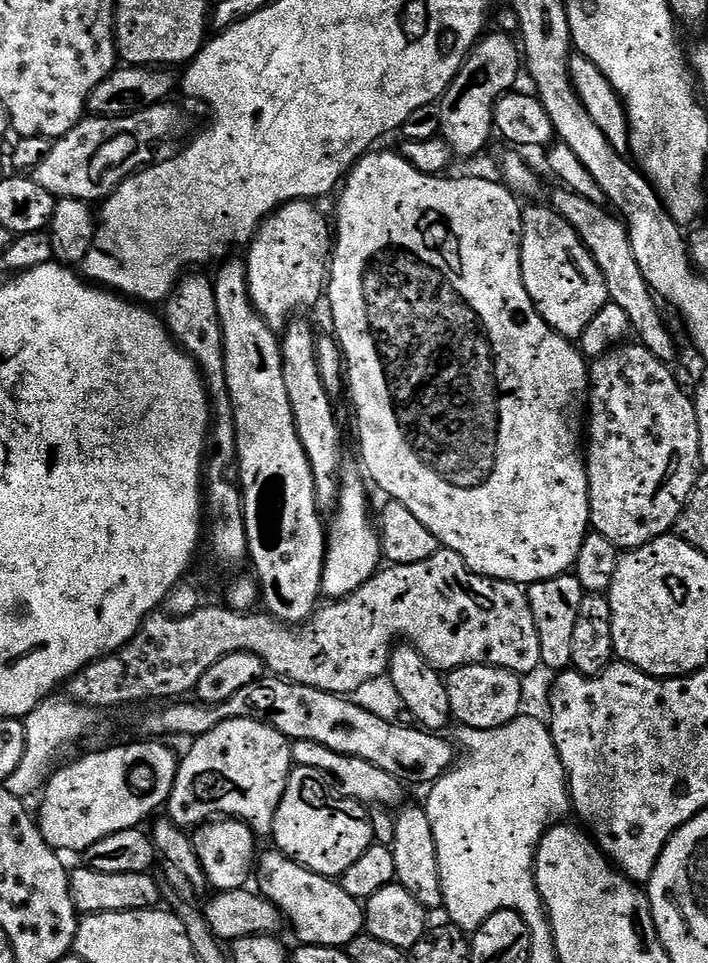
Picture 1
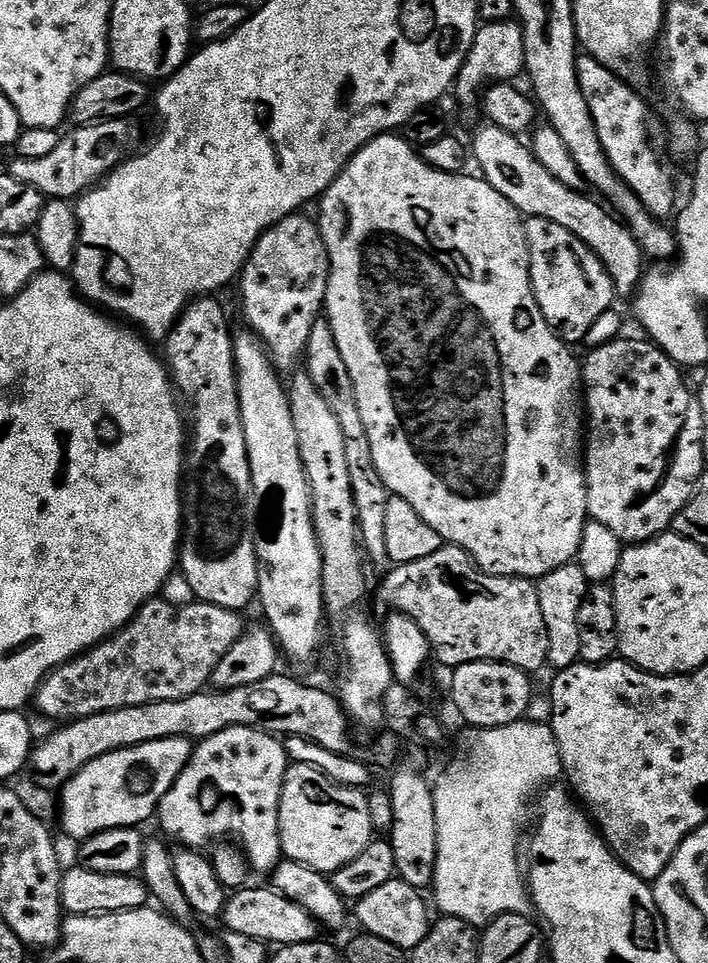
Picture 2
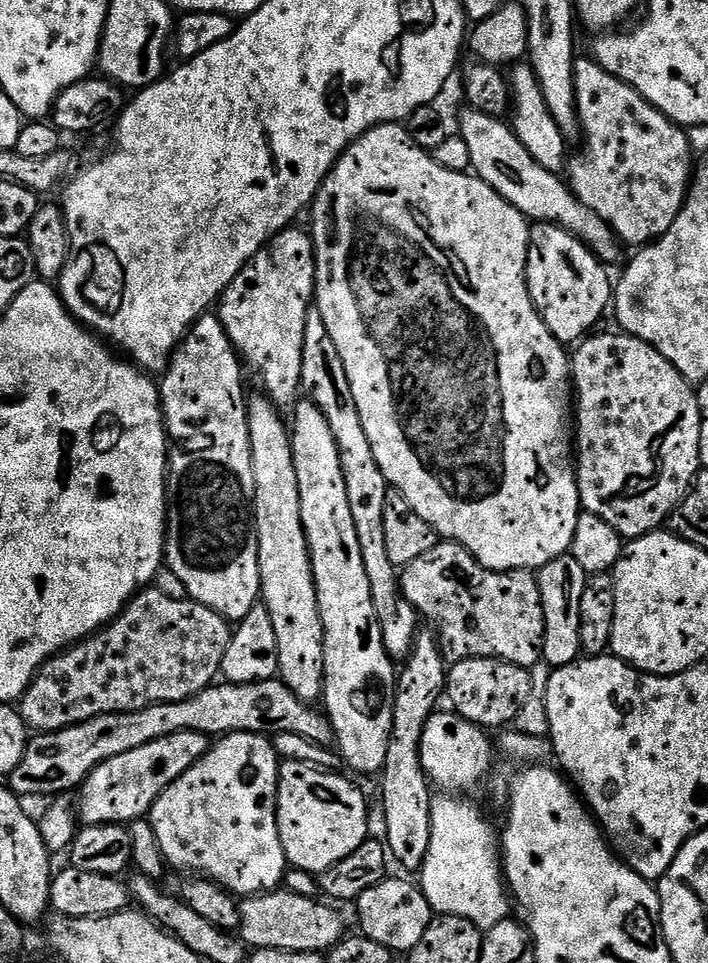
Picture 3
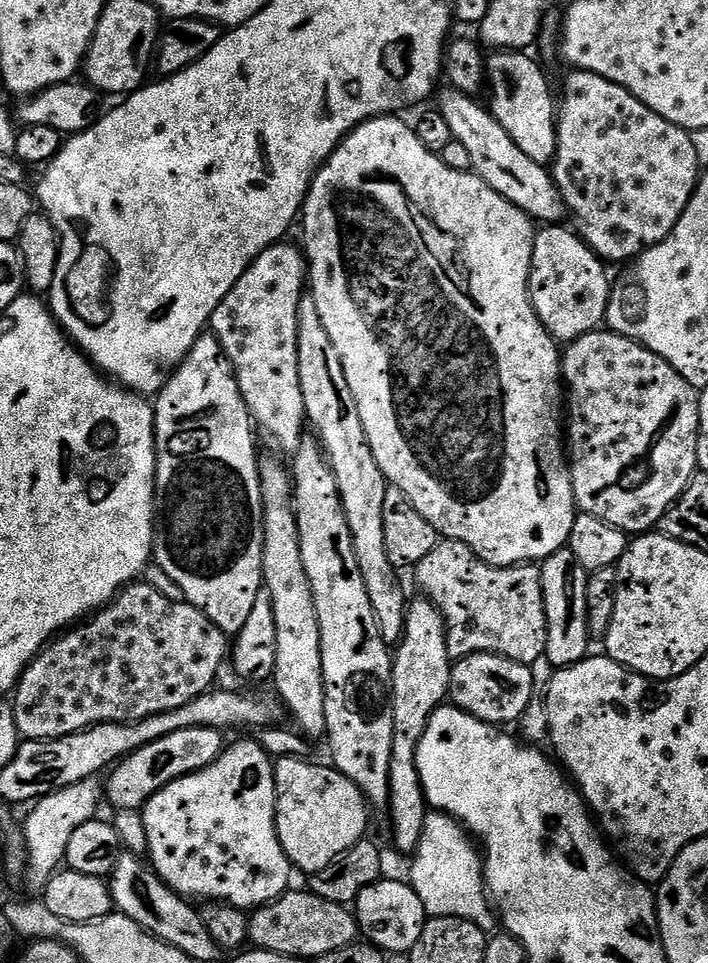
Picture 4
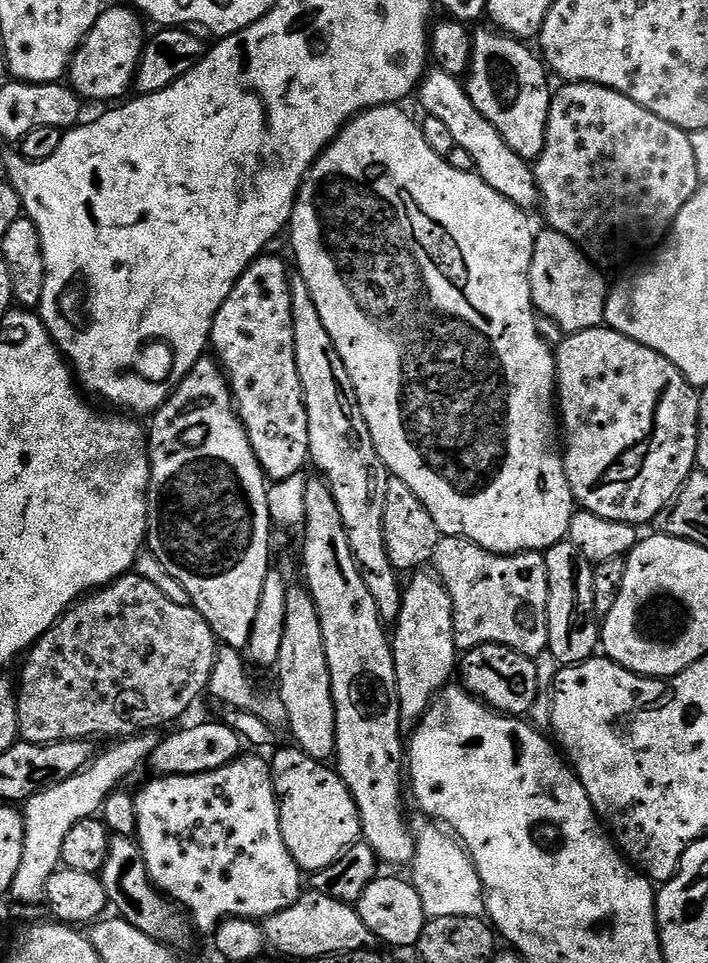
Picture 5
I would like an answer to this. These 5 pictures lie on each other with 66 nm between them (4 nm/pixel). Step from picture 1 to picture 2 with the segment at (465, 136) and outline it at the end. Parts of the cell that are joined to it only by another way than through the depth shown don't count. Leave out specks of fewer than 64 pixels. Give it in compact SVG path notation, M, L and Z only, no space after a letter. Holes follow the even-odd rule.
M515 19L502 21L494 21L485 23L483 26L477 27L476 37L470 46L468 56L464 59L464 65L461 66L460 72L456 75L454 85L454 96L456 92L456 100L464 108L472 108L481 103L482 93L489 86L499 84L501 82L512 82L517 78L516 75L521 75L524 72L524 63L526 62L526 46L524 45L524 30L523 27Z

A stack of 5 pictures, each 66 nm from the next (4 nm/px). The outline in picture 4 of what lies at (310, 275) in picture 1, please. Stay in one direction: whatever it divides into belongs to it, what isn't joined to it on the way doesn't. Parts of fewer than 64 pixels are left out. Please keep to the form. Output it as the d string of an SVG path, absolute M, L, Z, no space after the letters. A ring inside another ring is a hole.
M289 242L271 244L238 278L234 290L222 298L218 310L210 321L211 335L218 338L226 358L236 371L242 398L252 416L253 425L261 437L269 436L285 454L298 450L306 432L302 382L298 378L298 326L300 325L300 300L306 295L308 261L301 249Z

